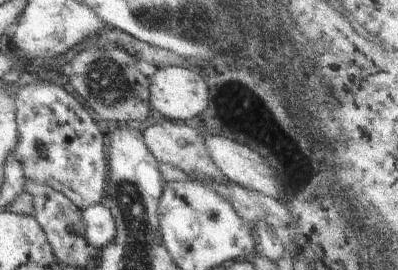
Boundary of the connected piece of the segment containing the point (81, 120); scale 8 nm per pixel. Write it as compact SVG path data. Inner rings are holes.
M35 77L35 82L25 85L16 93L17 145L16 160L21 164L27 180L39 182L68 197L79 210L94 206L103 199L107 184L108 158L105 154L103 134L95 124L96 117L82 103L73 98L64 88Z

